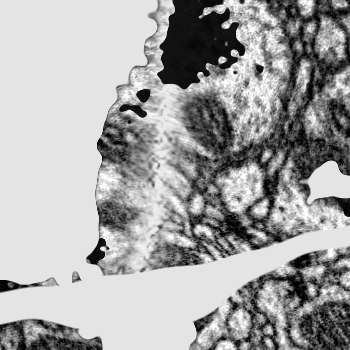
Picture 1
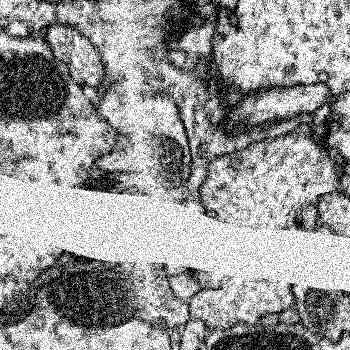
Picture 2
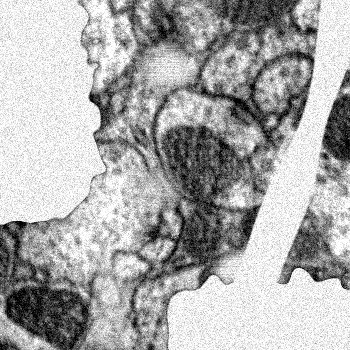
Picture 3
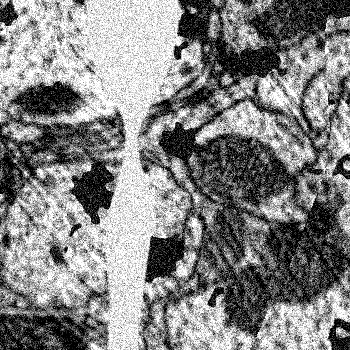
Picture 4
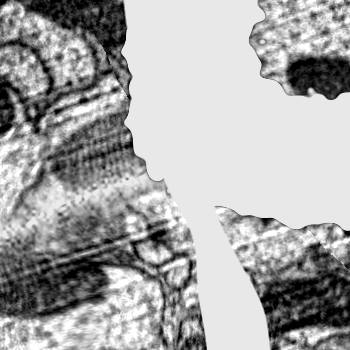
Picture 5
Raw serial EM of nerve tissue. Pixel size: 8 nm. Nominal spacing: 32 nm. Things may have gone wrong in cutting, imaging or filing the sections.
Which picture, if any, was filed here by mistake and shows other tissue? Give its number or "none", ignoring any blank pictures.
1

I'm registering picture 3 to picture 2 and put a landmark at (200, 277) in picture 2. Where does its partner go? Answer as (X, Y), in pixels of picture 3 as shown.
(143, 240)

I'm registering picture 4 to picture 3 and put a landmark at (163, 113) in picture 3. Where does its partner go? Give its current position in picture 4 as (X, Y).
(212, 126)

